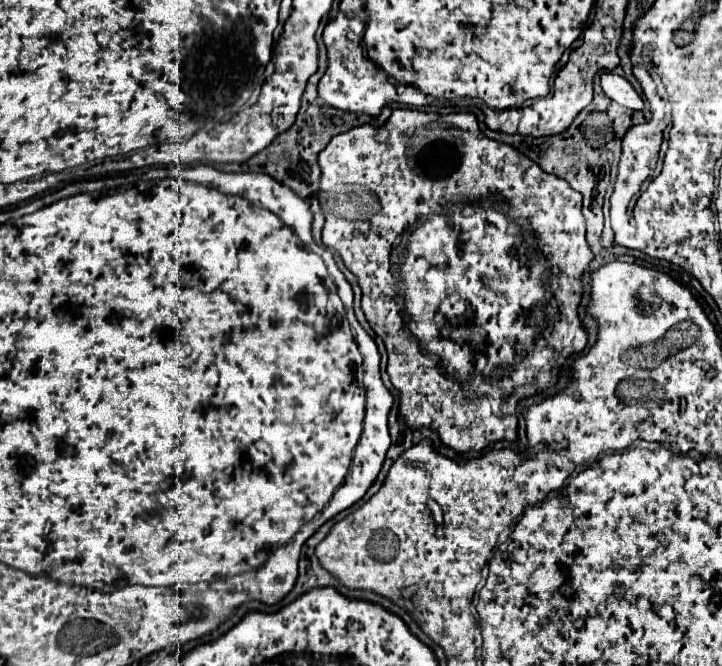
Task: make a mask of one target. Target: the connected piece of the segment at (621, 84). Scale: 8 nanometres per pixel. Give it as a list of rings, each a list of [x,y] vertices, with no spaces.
[[[613,71],[601,73],[601,89],[609,99],[619,103],[621,107],[643,109],[643,101],[637,95],[637,91],[633,89],[633,85],[625,77],[621,77],[621,75],[613,73]]]

